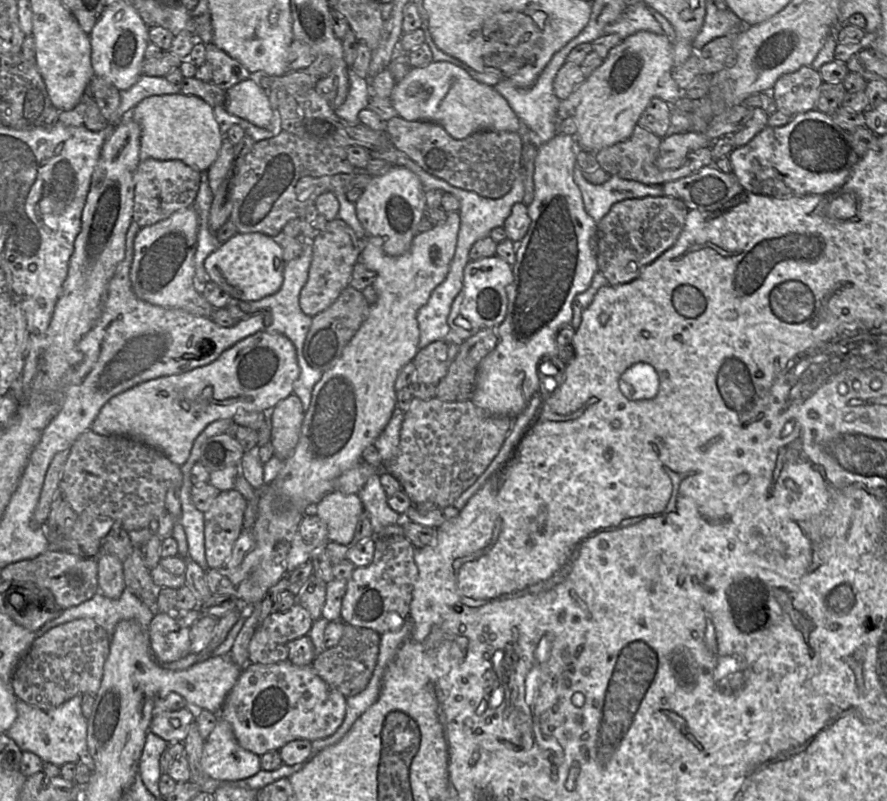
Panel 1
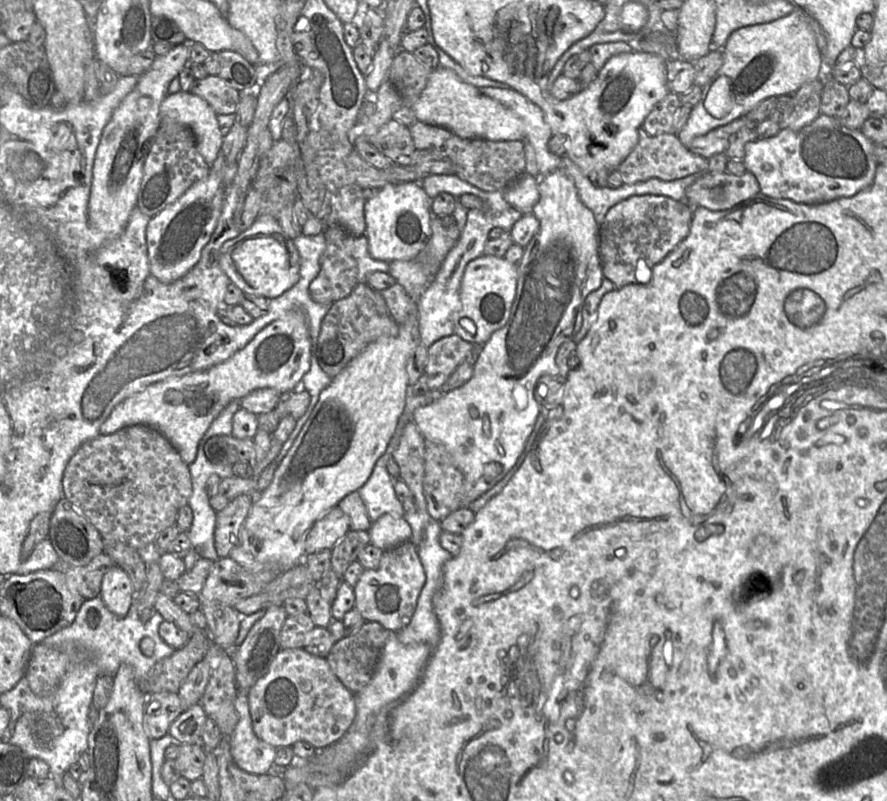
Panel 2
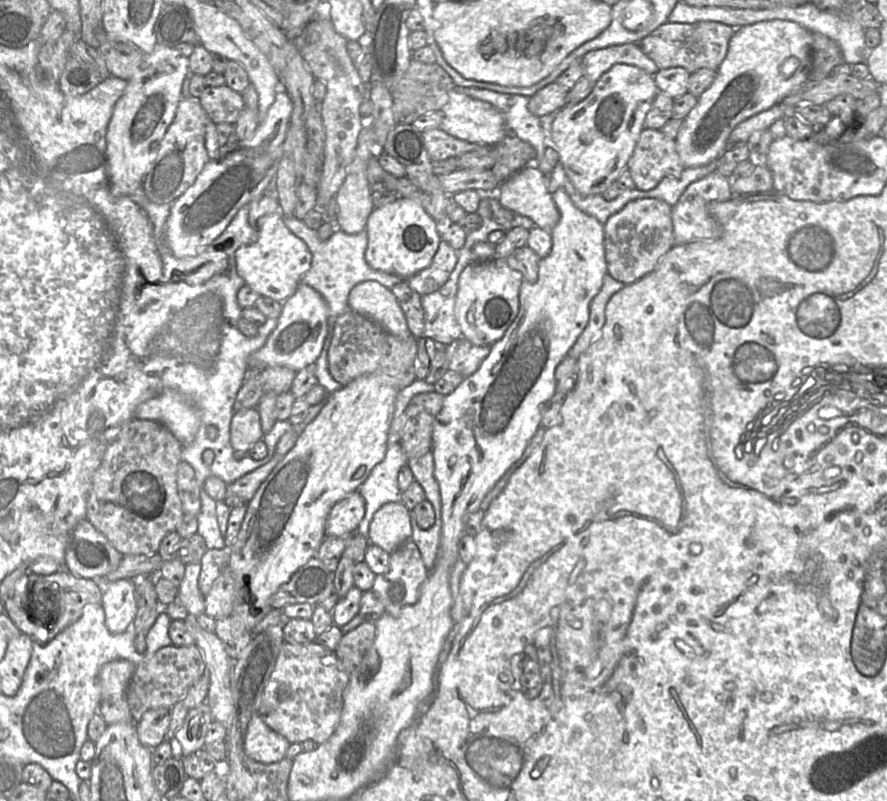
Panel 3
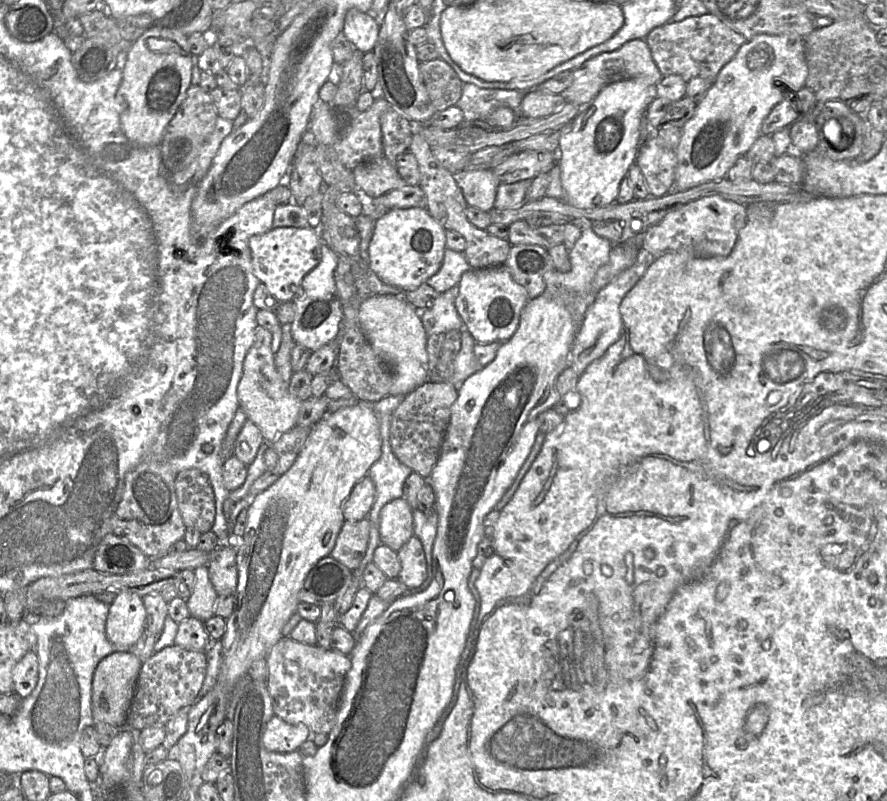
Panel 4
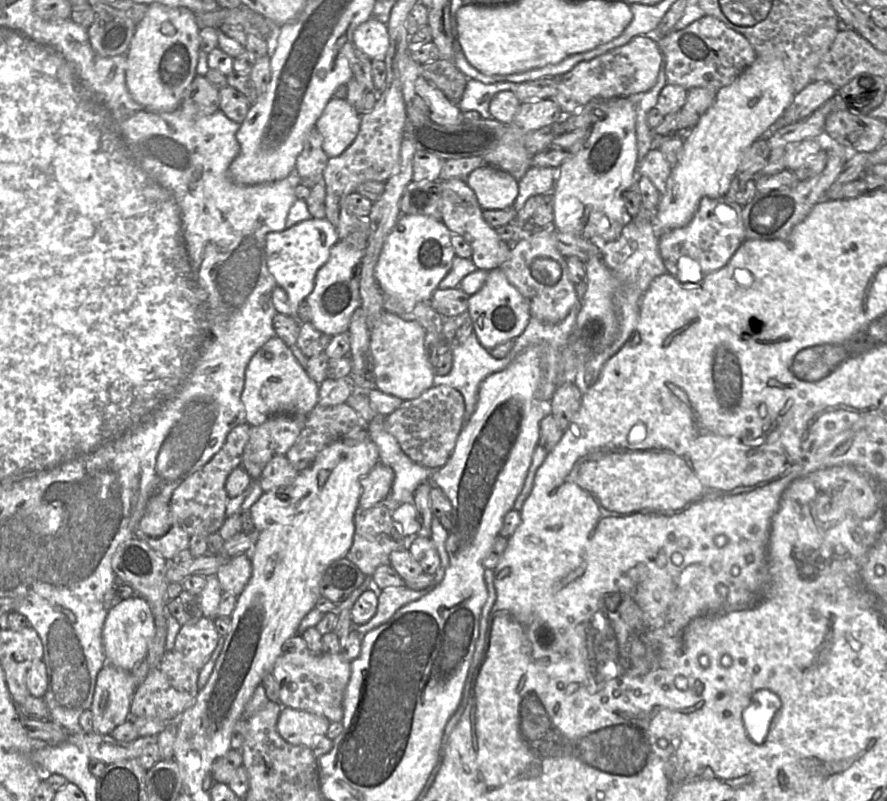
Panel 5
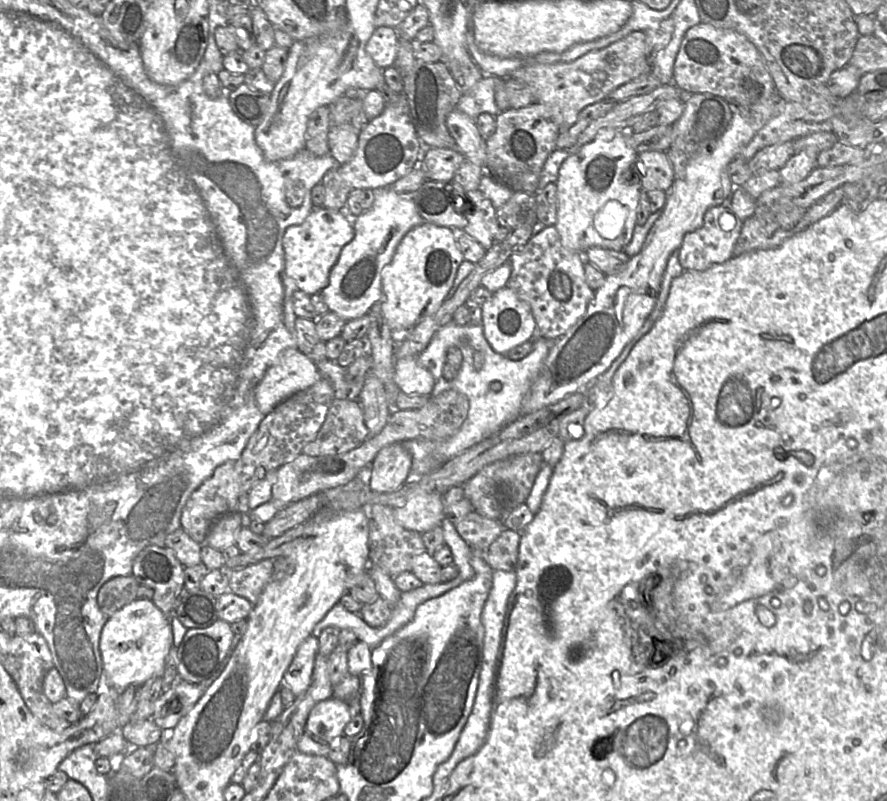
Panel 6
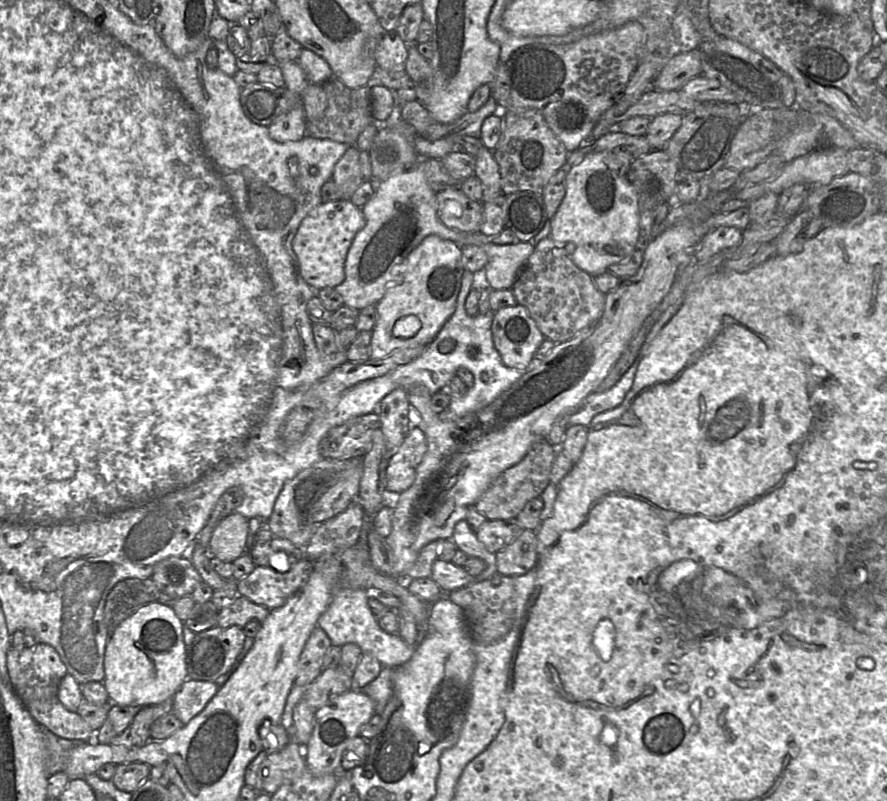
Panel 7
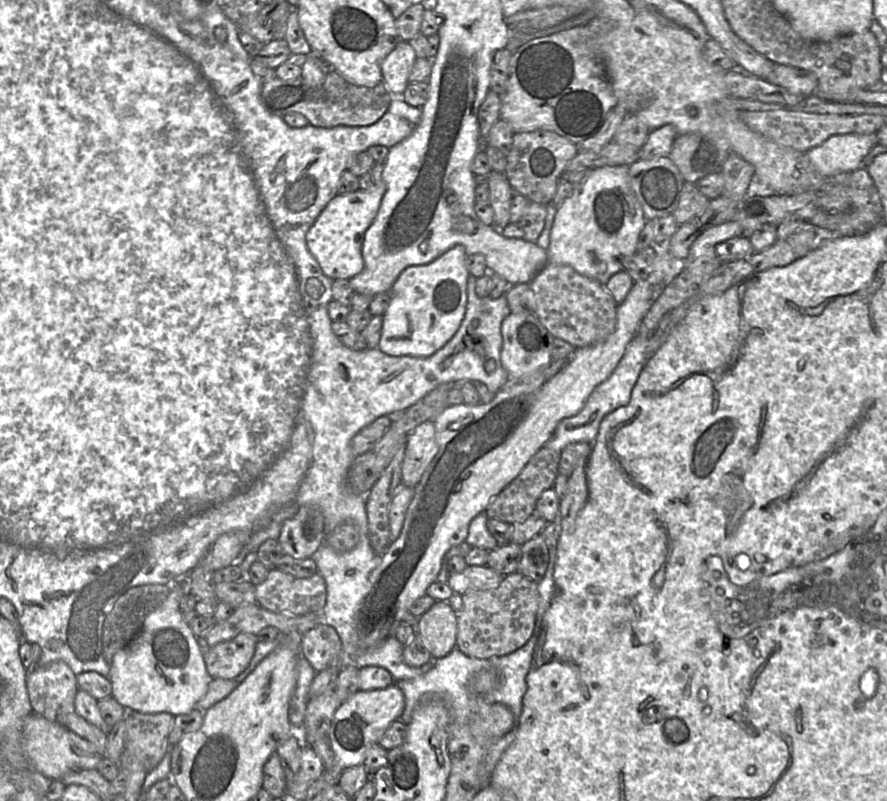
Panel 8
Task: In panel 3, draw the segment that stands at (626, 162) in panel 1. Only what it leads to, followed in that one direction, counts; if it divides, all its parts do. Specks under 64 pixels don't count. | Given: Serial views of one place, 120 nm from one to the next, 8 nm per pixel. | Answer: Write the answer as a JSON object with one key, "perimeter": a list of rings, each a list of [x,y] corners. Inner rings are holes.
{"perimeter":[[[644,128],[627,162],[635,186],[647,191],[667,177],[678,177],[685,169],[676,150],[676,141],[661,130]]]}

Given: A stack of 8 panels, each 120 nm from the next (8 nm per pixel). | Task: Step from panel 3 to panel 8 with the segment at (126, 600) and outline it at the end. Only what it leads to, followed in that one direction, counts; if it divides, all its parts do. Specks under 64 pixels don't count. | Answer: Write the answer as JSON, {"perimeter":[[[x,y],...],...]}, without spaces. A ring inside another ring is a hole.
{"perimeter":[[[190,572],[167,585],[170,594],[166,600],[145,619],[138,635],[131,643],[118,652],[110,666],[109,679],[112,684],[112,696],[127,711],[145,714],[166,712],[173,716],[192,712],[196,704],[207,693],[212,677],[209,675],[198,638],[182,616],[179,601],[184,594],[190,594]]]}

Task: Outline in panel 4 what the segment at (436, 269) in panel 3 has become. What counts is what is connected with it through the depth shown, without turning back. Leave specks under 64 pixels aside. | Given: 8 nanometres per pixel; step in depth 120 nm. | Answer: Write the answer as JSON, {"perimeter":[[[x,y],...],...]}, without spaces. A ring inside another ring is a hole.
{"perimeter":[[[446,248],[440,269],[426,283],[442,293],[456,286],[462,275],[471,269],[463,252]]]}

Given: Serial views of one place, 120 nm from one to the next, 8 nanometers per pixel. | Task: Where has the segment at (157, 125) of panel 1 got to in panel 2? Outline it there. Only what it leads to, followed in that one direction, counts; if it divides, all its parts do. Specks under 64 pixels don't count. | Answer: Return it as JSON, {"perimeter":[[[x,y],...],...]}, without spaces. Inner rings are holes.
{"perimeter":[[[179,91],[165,97],[160,112],[163,119],[172,119],[192,130],[197,150],[208,165],[217,160],[221,154],[223,136],[216,112],[204,99]]]}

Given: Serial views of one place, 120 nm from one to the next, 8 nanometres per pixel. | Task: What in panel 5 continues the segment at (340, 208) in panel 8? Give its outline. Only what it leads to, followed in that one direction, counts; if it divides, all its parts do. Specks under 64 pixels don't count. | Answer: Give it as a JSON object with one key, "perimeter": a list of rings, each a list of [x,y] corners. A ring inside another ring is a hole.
{"perimeter":[[[311,217],[266,237],[267,267],[278,286],[283,288],[291,305],[291,316],[297,318],[297,307],[309,296],[317,271],[329,260],[331,248],[340,241],[333,224],[326,218]]]}

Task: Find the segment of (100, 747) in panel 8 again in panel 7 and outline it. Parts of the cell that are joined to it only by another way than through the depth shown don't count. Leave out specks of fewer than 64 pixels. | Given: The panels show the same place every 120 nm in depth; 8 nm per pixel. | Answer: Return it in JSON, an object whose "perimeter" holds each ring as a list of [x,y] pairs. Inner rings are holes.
{"perimeter":[[[38,643],[33,647],[17,649],[11,647],[7,652],[7,669],[10,685],[30,712],[33,719],[44,729],[54,735],[74,741],[94,741],[96,731],[76,712],[71,712],[60,702],[58,698],[59,684],[62,678],[68,674],[67,668],[57,651],[46,643]]]}

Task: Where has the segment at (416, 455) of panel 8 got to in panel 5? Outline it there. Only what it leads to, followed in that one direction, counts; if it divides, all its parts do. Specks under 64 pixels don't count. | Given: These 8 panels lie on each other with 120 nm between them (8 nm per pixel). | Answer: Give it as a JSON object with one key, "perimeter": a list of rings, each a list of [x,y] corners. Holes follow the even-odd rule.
{"perimeter":[[[378,461],[361,481],[362,493],[359,507],[368,509],[387,499],[392,489],[394,476],[395,474],[391,467]]]}

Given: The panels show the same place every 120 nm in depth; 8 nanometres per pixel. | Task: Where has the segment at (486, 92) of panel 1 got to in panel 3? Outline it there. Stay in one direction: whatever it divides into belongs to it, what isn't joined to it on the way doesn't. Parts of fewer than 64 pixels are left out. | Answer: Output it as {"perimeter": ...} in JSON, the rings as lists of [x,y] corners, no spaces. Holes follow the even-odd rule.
{"perimeter":[[[458,88],[449,92],[441,112],[440,129],[459,139],[489,145],[507,136],[504,117],[495,107],[466,95]]]}

